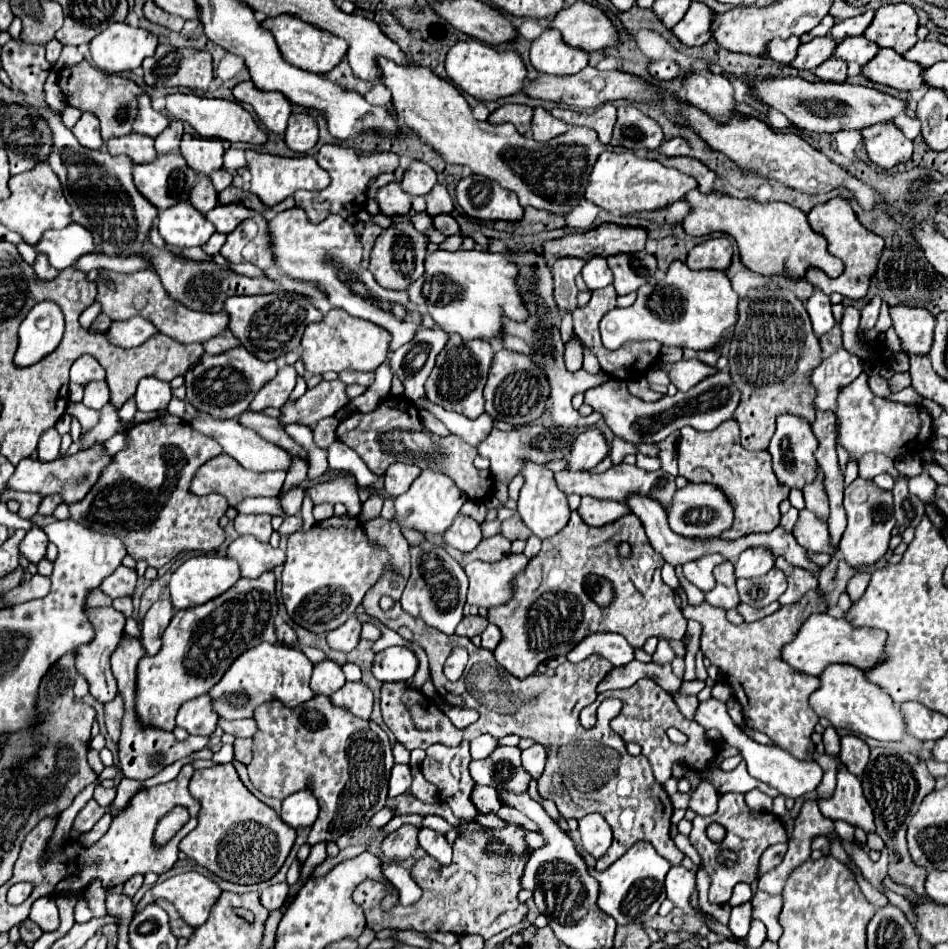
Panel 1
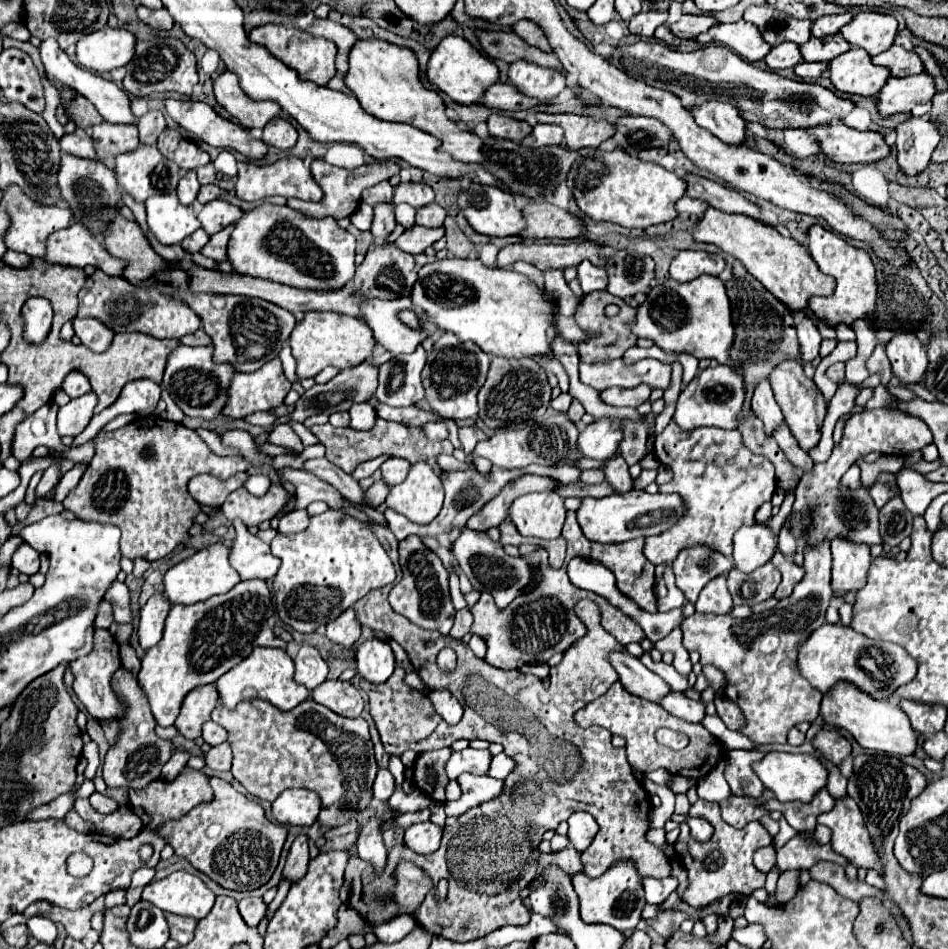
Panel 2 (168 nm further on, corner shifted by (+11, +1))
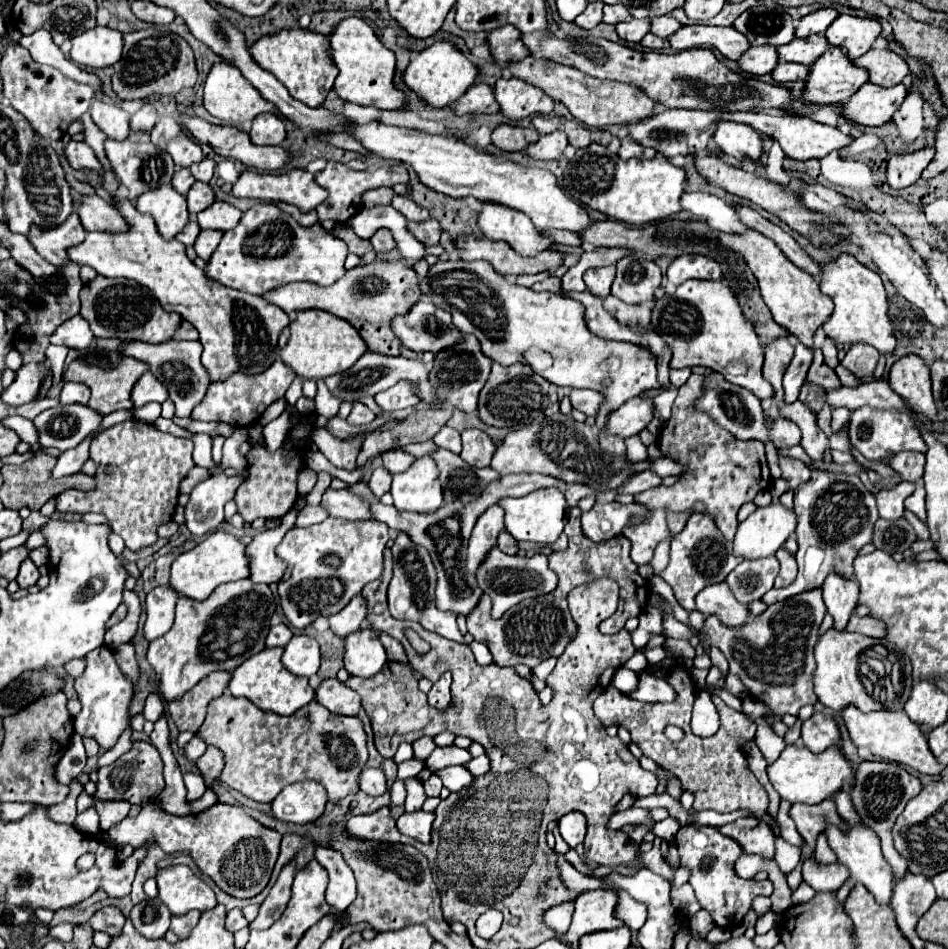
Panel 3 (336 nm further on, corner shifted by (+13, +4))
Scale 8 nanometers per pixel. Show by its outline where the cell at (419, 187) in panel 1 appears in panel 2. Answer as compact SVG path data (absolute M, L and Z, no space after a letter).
M401 183L395 189L395 197L393 197L393 203L409 203L415 209L425 207L431 201L433 201L433 191L429 185L423 183Z

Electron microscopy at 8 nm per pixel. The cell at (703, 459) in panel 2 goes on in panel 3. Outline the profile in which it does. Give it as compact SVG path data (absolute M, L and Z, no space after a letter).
M689 376L689 380L679 388L679 396L673 402L671 418L665 422L657 436L659 450L687 470L677 476L677 482L673 486L657 486L635 496L635 502L645 504L653 510L645 524L629 526L623 532L633 544L631 560L639 566L651 562L653 552L661 540L669 540L671 532L667 526L667 512L681 514L693 510L695 514L709 514L725 540L733 540L739 524L739 508L745 502L751 502L761 490L769 490L773 484L763 442L741 442L733 438L727 430L717 426L709 416L693 410L693 400L697 398L697 394L701 394L701 384L703 376Z

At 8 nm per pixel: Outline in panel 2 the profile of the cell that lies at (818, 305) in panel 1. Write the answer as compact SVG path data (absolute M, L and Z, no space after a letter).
M805 317L797 325L797 335L799 335L799 345L801 345L801 363L809 363L819 355L819 345L821 345L821 335L819 329L813 325L809 317Z

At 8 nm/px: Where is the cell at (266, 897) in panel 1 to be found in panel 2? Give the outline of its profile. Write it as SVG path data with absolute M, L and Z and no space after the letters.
M259 897L241 899L237 907L239 907L239 913L241 913L243 921L245 921L249 927L257 927L259 921L265 917L265 909L267 909L267 905L265 905Z

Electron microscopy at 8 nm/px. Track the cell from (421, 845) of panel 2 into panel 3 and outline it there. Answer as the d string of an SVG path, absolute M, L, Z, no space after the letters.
M423 810L411 812L411 814L405 812L397 820L397 828L405 836L411 836L413 840L427 844L431 840L431 824L433 824L433 820L435 820L435 814L431 814L431 812L423 812Z

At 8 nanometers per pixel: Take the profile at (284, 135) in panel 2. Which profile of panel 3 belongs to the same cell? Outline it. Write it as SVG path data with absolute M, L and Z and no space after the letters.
M269 112L269 114L261 114L253 120L249 136L251 136L253 144L269 146L269 144L281 144L285 140L287 132L285 132L283 120Z

